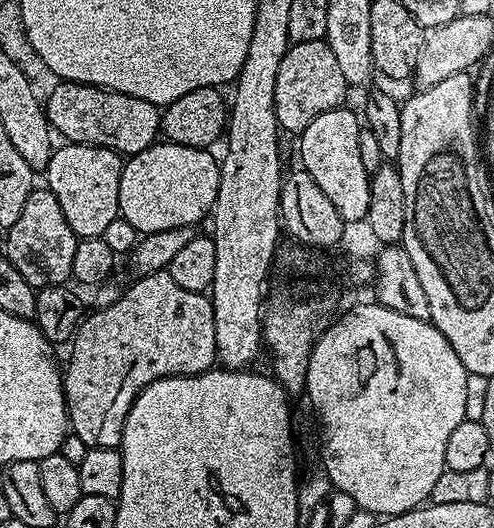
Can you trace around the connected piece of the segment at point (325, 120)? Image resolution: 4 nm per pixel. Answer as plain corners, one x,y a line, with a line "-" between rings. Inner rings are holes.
347,108
320,112
308,128
304,128
298,142
298,154
302,157
301,169
316,180
316,184
332,200
343,223
361,223
368,212
371,174
360,160
360,118

